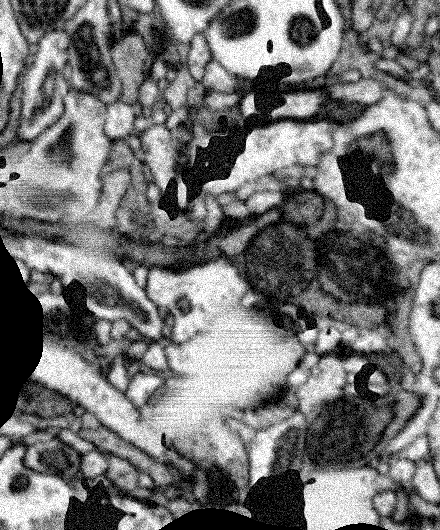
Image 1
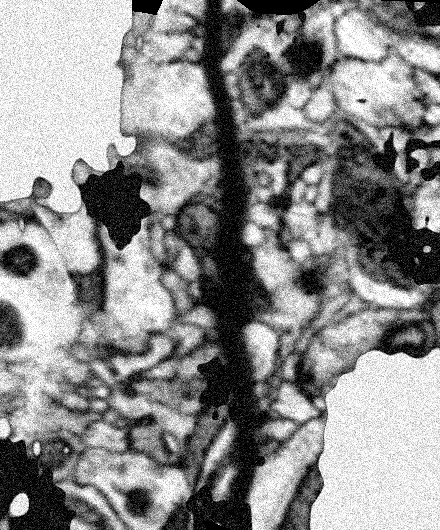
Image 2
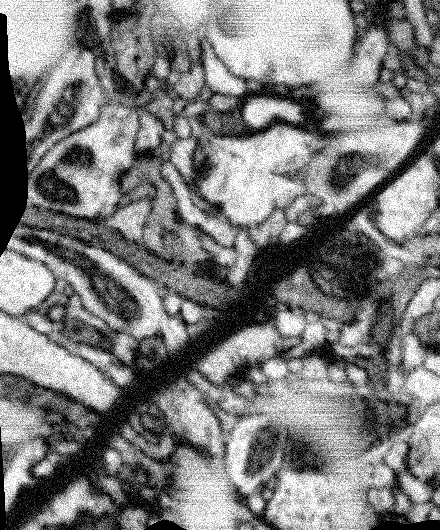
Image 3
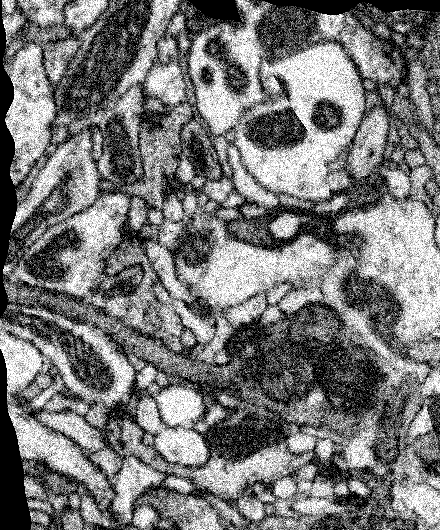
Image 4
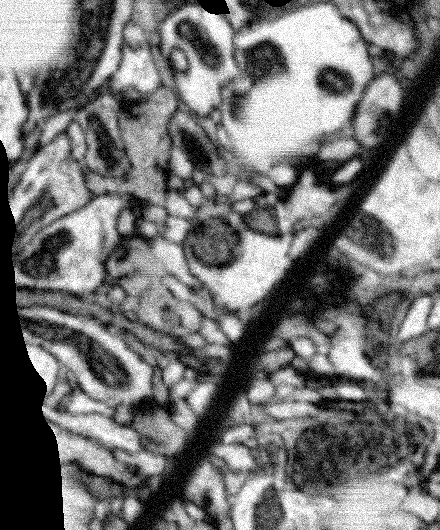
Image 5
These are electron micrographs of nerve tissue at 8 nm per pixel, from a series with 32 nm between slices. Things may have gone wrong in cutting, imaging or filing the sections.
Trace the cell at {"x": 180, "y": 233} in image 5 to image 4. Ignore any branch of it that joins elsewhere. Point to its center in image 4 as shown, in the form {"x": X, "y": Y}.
{"x": 169, "y": 233}

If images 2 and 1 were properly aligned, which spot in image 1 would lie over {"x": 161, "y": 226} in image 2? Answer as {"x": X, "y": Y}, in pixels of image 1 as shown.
{"x": 298, "y": 175}

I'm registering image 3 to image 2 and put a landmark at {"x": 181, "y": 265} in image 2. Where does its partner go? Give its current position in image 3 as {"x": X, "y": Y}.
{"x": 294, "y": 224}

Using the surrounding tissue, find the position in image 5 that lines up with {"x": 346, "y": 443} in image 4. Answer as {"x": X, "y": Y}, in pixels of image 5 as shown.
{"x": 332, "y": 349}

